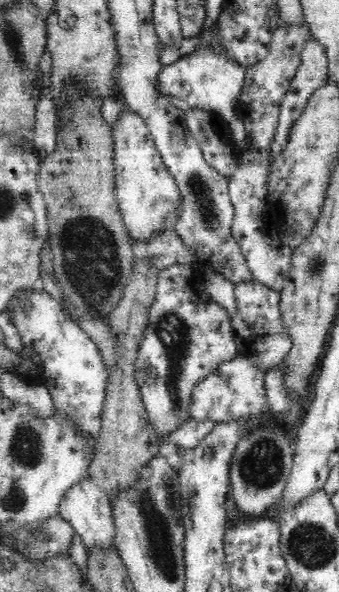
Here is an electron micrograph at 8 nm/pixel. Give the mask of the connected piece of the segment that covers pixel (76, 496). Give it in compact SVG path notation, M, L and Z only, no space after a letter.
M90 476L81 479L79 483L66 491L61 499L58 513L81 536L88 553L95 553L95 549L107 549L107 547L115 546L113 507L103 488L95 485Z

